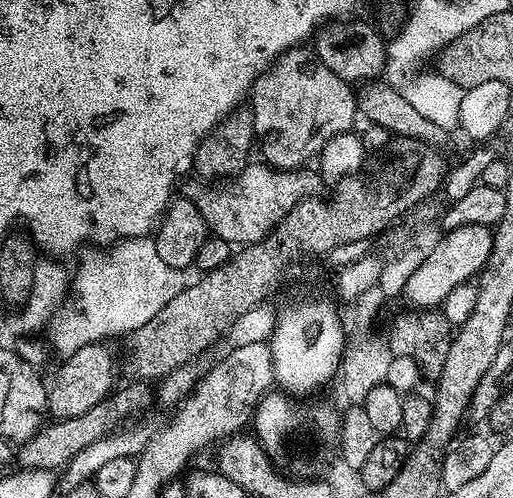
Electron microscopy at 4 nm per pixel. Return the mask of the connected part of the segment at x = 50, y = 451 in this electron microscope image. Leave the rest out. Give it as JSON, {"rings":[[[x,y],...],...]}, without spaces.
{"rings":[[[126,383],[130,384],[124,385],[123,388],[121,385],[100,402],[96,402],[96,406],[92,406],[92,410],[88,410],[88,414],[76,414],[76,418],[64,418],[63,420],[55,419],[50,422],[54,424],[47,423],[39,428],[37,435],[21,441],[16,448],[17,463],[22,463],[19,465],[26,470],[36,468],[62,470],[70,459],[80,453],[80,450],[91,445],[92,442],[96,442],[97,439],[102,439],[109,433],[121,429],[126,422],[124,420],[128,419],[129,416],[136,412],[142,412],[150,403],[152,405],[155,403],[156,396],[149,383]]]}

